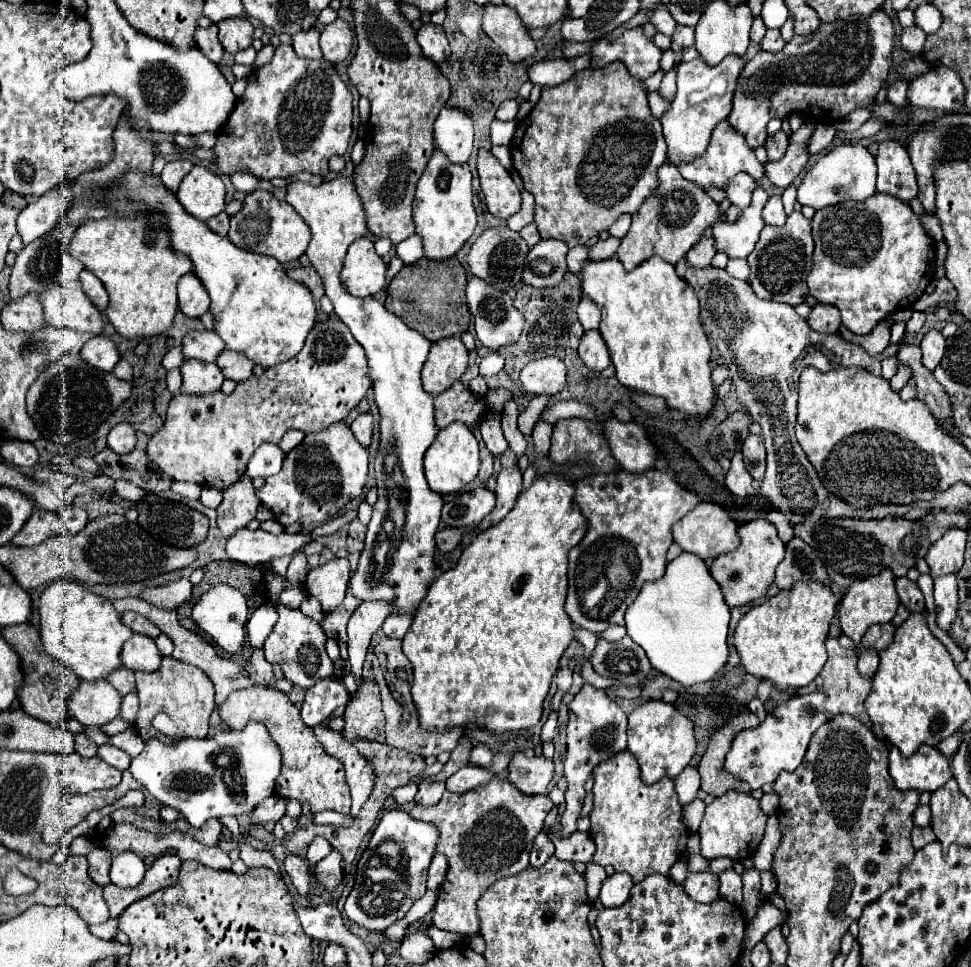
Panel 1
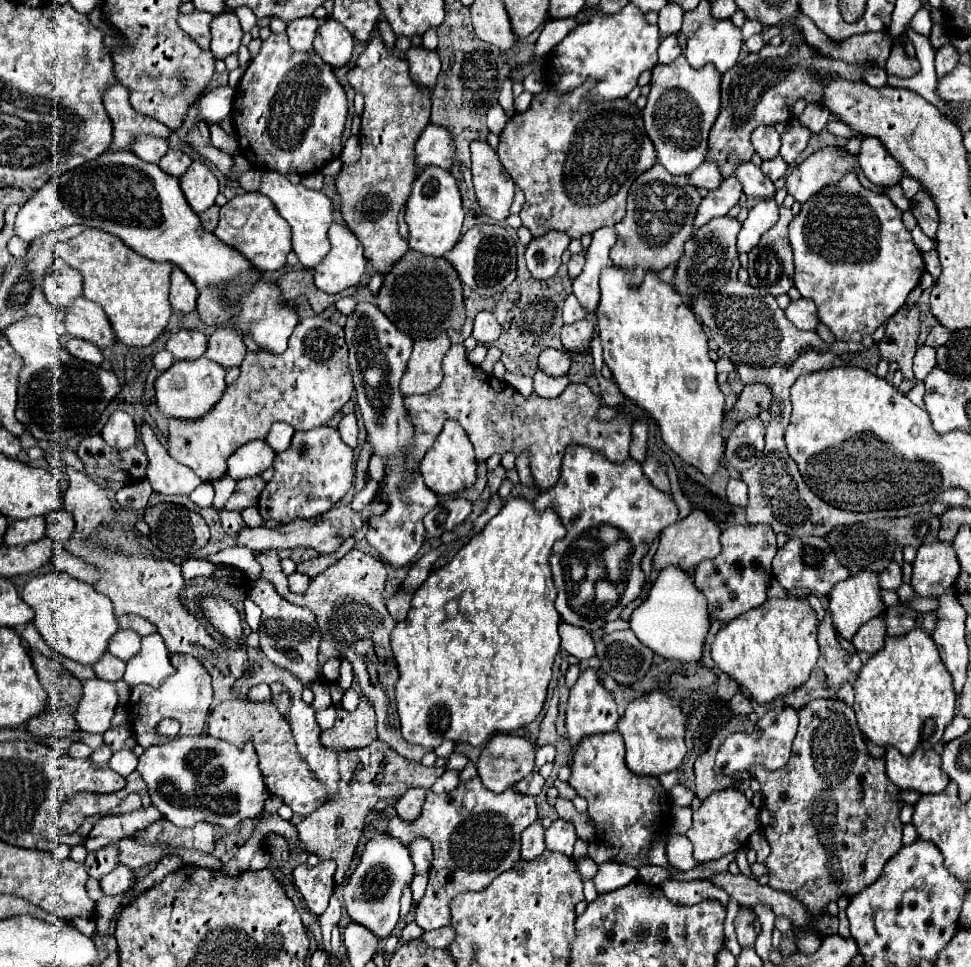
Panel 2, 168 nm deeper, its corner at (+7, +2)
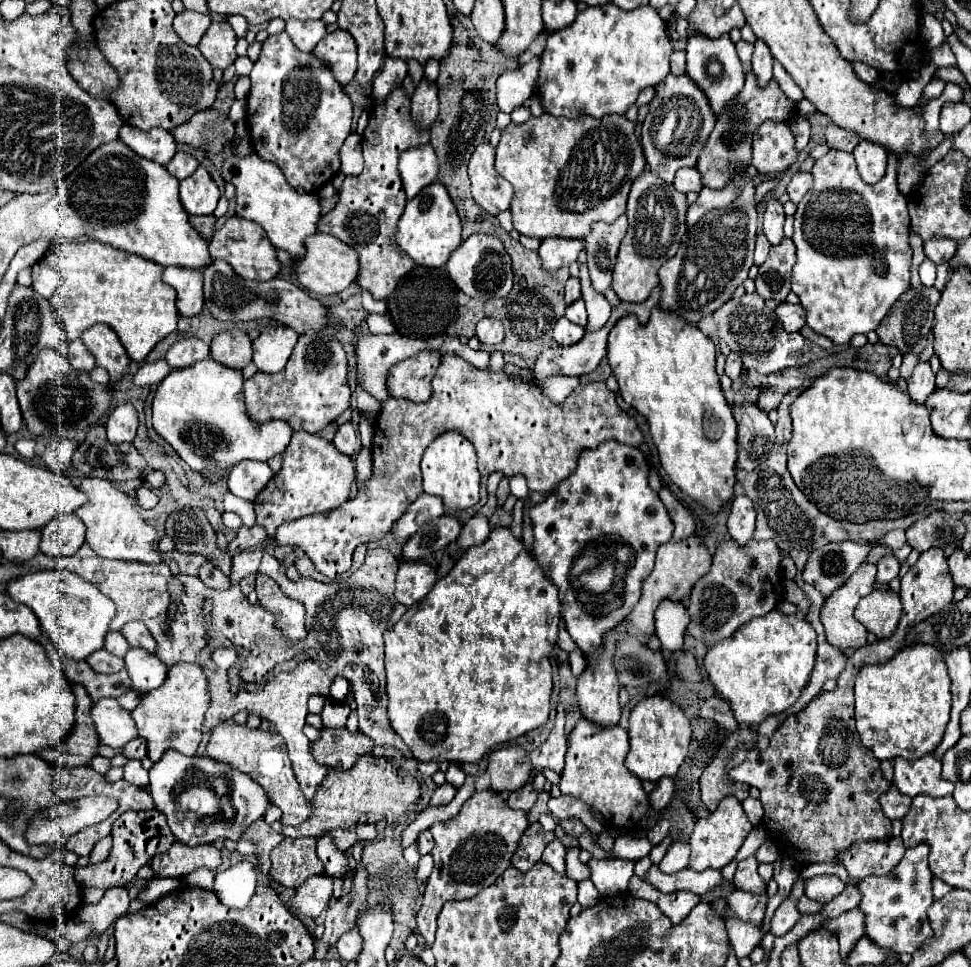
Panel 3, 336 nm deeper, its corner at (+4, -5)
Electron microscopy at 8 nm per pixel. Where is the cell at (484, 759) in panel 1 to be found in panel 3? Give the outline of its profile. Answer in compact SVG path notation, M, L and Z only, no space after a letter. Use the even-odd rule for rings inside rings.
M451 764L449 766L449 770L447 770L447 782L449 784L453 784L455 788L459 788L463 782L465 782L465 772L461 770L461 766L459 764Z

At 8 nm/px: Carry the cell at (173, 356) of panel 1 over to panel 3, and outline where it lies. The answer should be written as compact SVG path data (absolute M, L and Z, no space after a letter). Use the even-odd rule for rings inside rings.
M159 470L147 472L145 482L147 482L151 488L155 488L155 490L161 490L161 488L165 488L165 486L167 486L167 478L165 478L165 474L163 474L163 472L159 472Z

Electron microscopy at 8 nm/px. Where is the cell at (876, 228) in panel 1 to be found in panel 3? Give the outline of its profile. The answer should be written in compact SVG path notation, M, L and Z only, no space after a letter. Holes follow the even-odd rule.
M829 150L823 158L815 160L815 166L811 168L811 174L815 178L815 184L811 188L811 192L807 192L807 196L803 196L803 200L797 204L797 212L795 212L795 232L793 232L793 242L797 246L797 262L793 266L793 276L791 276L791 286L793 292L799 296L801 306L807 312L807 326L811 326L815 332L827 336L829 340L833 340L835 344L847 344L855 334L869 334L871 330L875 330L881 320L887 316L887 312L891 310L891 306L897 302L897 298L911 288L911 248L909 248L909 212L907 212L907 200L905 196L899 192L897 188L897 160L895 156L889 156L889 170L885 174L883 180L879 180L879 184L869 186L865 182L857 182L857 174L851 174L851 154L843 152L843 150Z

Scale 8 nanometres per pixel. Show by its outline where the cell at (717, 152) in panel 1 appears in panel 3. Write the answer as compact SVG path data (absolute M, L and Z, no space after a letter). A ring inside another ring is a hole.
M765 202L763 214L763 232L771 244L779 244L783 240L783 204L781 202Z

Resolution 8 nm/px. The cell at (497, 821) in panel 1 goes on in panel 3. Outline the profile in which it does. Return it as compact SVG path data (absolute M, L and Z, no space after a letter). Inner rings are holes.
M491 790L475 792L461 808L461 812L445 822L435 822L429 830L435 838L435 848L431 852L435 866L425 886L423 906L417 914L417 934L427 946L435 942L437 916L447 900L469 900L477 896L483 888L491 886L509 866L519 838L527 830L529 820L523 810L513 810L507 806L499 794Z

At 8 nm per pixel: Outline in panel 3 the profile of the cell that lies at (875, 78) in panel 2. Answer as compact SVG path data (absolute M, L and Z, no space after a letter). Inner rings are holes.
M853 62L853 68L855 68L855 74L867 82L867 84L875 84L879 80L879 70L875 70L873 66L869 64L863 64L863 62Z

